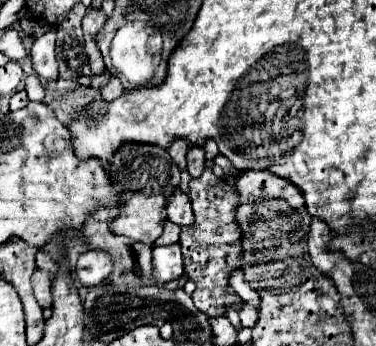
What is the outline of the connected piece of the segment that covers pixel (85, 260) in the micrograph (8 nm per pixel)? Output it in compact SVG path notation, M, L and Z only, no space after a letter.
M87 251L77 259L77 279L83 287L93 287L111 273L111 259L103 251Z

